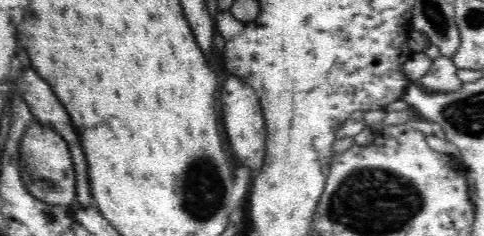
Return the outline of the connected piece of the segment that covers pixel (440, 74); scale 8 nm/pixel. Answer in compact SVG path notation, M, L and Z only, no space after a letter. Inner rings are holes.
M441 53L439 57L432 60L427 74L415 83L431 93L453 92L459 90L463 84L457 76L457 69L453 59Z

